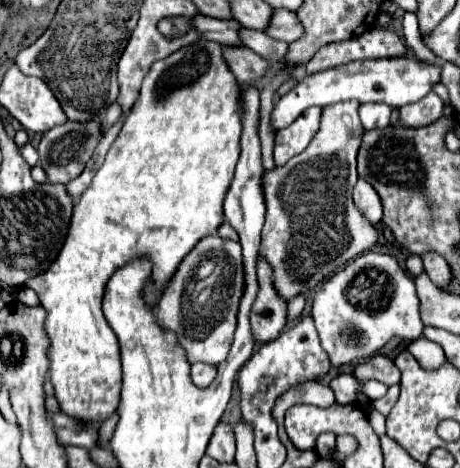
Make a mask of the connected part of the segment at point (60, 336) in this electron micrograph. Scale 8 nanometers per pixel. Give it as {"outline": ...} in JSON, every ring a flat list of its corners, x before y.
{"outline":[[199,39,199,41,179,49,175,53,171,53,169,57,165,57,161,61,155,61,151,65,149,73,143,79,141,95,135,101,135,105,131,107,131,113,125,119,119,137,111,145,111,149,109,149,109,153,105,157,105,163,101,165,101,169,93,177,93,183,89,185,89,189,75,203,71,225,69,225,69,233,67,233,67,241,65,241,59,257,53,261,53,265,51,265,51,269,47,269,47,273,43,273,39,277,33,277,33,281,27,281,27,287,31,287,39,295,41,305,47,311,45,329,47,329,47,335,51,339,51,349,49,349,51,369,49,369,49,375,51,375,51,383,55,387,55,397,57,397,63,413,73,415,73,417,77,417,81,421,87,421,87,423,105,421,117,409,117,399,119,399,119,393,121,393,119,343,117,343,117,337,115,337,113,329,107,325,107,321,103,317,103,309,101,309,101,303,103,303,101,299,103,299,103,291,105,291,105,285,107,285,109,277,119,267,123,267,125,263,129,263,129,261,133,261,137,257,149,257,153,261,153,275,151,275,153,283,147,285,145,299,149,303,155,303,159,291,163,289,163,285,167,285,167,277,171,277,171,273,175,273,179,261,191,251,191,245,195,245,195,241,199,241,201,237,215,233,217,227,223,223,223,199,225,199,227,189,231,185,231,179,233,179,233,173,235,173,235,165,237,165,237,159,239,159,239,153,241,153,239,139,241,139,241,131,243,131,243,123,241,123,241,95,243,93,241,93,241,85,237,83,235,75,231,73,229,65,227,65,227,61,223,59,223,51,221,49,223,47,219,43,215,43,215,41]]}

